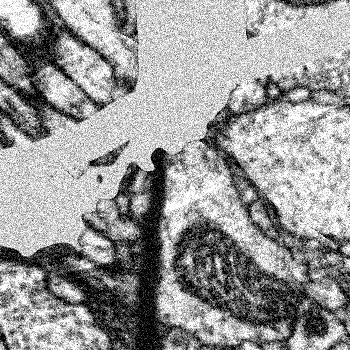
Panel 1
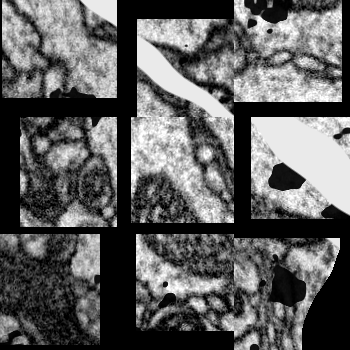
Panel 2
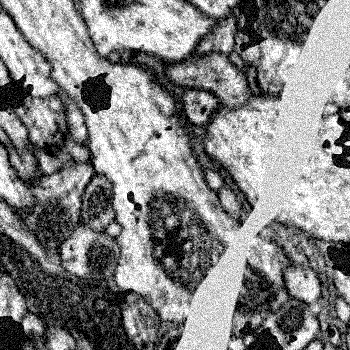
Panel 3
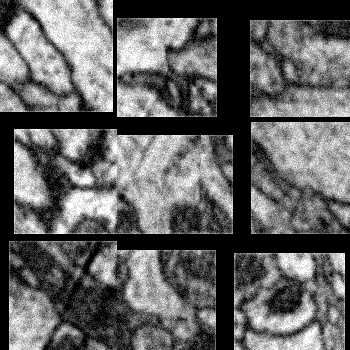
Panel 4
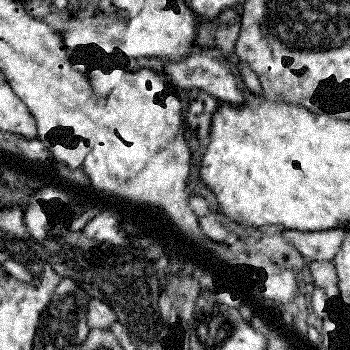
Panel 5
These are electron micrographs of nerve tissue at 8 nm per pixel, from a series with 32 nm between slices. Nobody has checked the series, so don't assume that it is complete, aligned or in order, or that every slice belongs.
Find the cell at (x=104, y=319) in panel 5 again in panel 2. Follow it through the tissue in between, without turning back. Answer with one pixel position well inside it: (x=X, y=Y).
(x=3, y=325)

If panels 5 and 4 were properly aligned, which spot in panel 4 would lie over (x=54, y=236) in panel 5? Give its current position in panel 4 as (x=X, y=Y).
(x=68, y=245)

